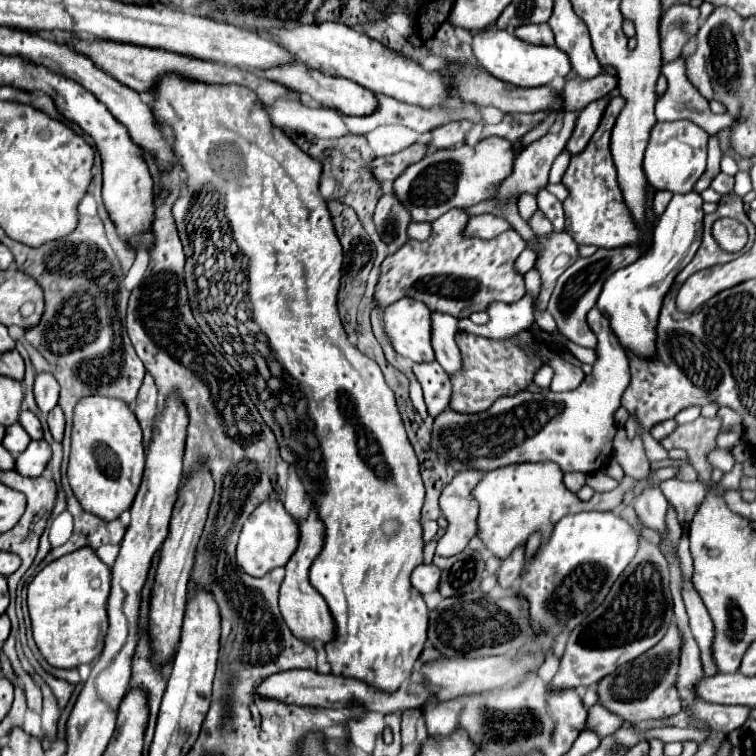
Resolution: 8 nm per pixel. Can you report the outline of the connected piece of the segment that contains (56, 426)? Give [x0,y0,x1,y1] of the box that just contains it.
[48,406,64,442]

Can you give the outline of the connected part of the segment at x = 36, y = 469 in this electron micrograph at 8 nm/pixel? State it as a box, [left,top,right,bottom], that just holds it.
[16,440,50,476]

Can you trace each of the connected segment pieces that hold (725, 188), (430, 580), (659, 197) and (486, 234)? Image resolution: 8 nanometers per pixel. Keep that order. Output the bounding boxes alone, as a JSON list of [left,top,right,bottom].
[[712,172,734,194],[412,564,440,592],[654,190,672,216],[464,214,510,240]]

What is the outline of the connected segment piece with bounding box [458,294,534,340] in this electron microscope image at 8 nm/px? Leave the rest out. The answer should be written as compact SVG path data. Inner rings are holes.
M526 294L520 302L516 304L502 304L502 302L492 302L488 306L490 322L484 326L476 326L470 320L460 320L458 330L466 330L472 334L482 334L486 338L510 338L522 330L528 330L530 324L534 322L532 314L532 298Z

